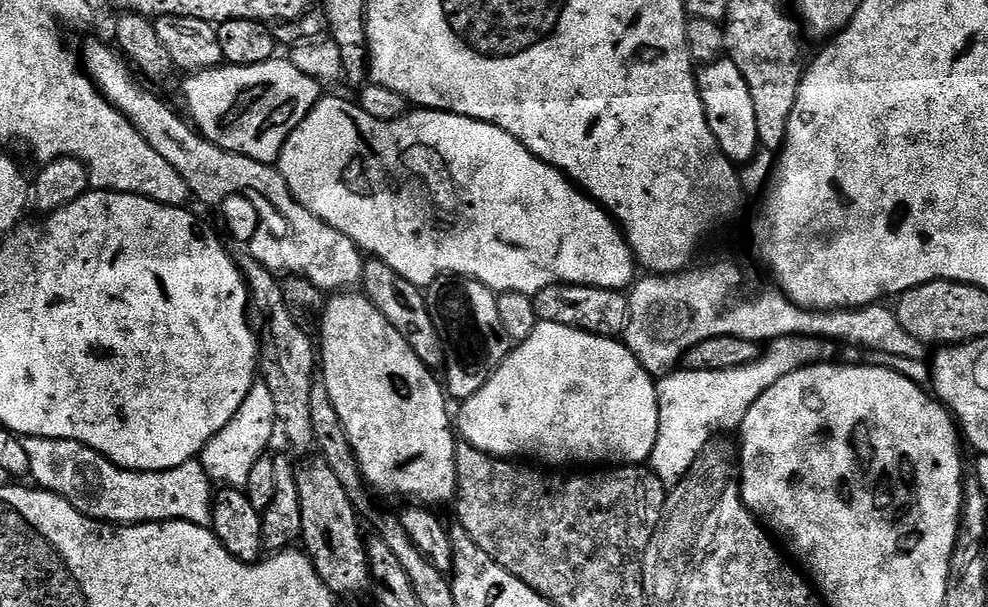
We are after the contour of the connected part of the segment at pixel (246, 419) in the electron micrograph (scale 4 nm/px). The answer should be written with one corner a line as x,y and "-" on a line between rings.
258,382
250,390
250,394
246,394
246,402
238,406
238,414
234,414
234,418
230,418
230,422
226,422
226,426
222,426
222,430
218,430
218,434
210,438
210,442
206,442
198,457
200,465
206,470
213,485
247,489
250,473
258,460
269,451
275,432
277,435
278,421
270,386

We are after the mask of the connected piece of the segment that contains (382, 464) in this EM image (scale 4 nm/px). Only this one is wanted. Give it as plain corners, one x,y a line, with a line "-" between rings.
344,290
333,295
325,303
324,315
320,320
318,333
318,360
322,365
322,378
326,382
326,390
330,390
330,402
334,402
334,410
338,410
338,418
342,418
342,426
350,438
350,446
354,446
354,454
358,458
362,474
368,479
369,488
375,490
381,497
383,497
382,495
413,496
416,499
413,501
420,506
436,506
432,504
444,504
447,500
449,503
456,495
456,446
458,443
453,417
451,415
448,417
449,397
446,395
441,381
439,384
432,377
435,376
433,369
427,368
418,358
418,354
414,354
414,350
408,345
406,338
402,338
402,334
398,334
398,330
394,330
394,326
390,326
390,322
386,322
386,318
382,318
382,314
373,306
367,295
355,296
356,294
355,291

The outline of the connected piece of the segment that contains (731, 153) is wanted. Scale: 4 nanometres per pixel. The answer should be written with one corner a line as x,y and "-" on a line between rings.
727,58
703,65
696,73
696,85
704,103
706,118
710,122
710,130
714,138
718,138
718,146
722,154
726,154
726,158
737,166
752,163
762,145
758,134
754,98
750,94
750,86
746,78
740,76
738,66
734,66
734,62

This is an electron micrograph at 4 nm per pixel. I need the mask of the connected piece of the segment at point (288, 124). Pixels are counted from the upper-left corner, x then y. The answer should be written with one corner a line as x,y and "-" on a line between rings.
273,58
254,66
234,66
229,64
218,68
208,68
205,72
185,75
184,104
188,107
186,116
200,135
222,150
254,158
254,162
275,165
280,159
286,138
308,117
322,98
319,80
310,78
292,64
291,59

